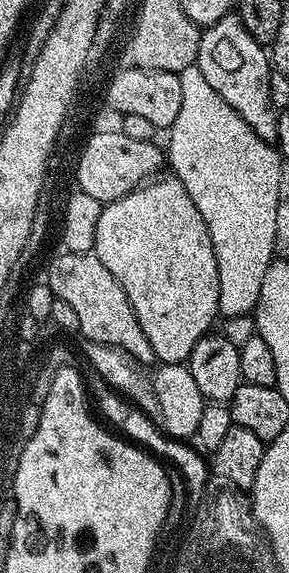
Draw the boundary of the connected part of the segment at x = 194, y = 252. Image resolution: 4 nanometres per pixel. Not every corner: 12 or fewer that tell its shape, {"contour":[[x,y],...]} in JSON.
{"contour":[[174,176],[97,220],[93,253],[160,363],[219,313],[209,228]]}

